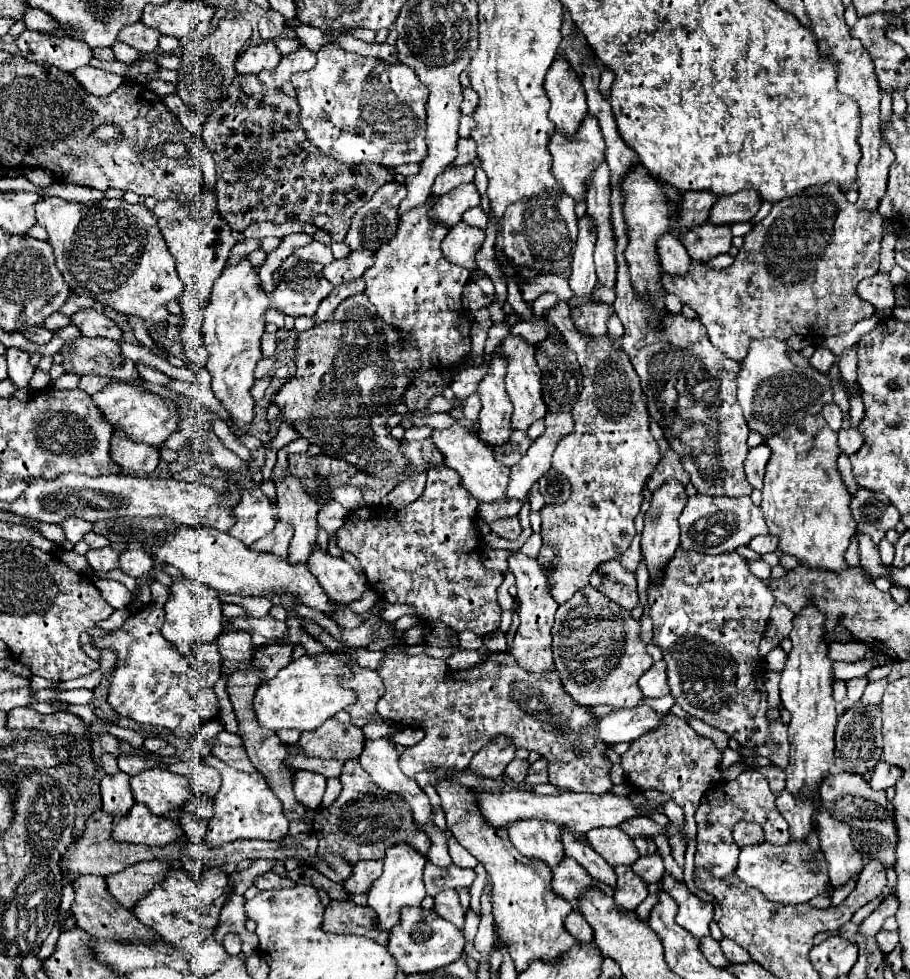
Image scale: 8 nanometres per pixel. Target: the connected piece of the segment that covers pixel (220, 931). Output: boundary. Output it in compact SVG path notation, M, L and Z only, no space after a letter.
M231 894L221 910L221 924L215 930L215 940L223 940L223 936L231 930L237 930L237 934L245 932L245 898L241 894Z

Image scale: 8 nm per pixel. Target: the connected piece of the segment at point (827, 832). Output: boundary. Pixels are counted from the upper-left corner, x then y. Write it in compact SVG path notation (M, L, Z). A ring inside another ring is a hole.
M823 808L817 814L817 834L829 866L831 886L833 890L839 890L847 882L851 882L863 868L861 856L853 846L849 826L831 818Z

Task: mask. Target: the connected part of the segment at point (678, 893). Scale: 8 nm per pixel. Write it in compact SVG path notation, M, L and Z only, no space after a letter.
M665 874L661 880L661 888L671 894L671 898L679 904L677 924L681 924L695 938L709 936L709 922L713 920L713 904L703 902L699 896L687 890L681 882L677 882L671 874Z

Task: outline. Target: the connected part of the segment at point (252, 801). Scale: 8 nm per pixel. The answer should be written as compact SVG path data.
M212 756L207 757L207 764L217 768L221 774L221 788L213 796L213 818L209 820L209 830L205 836L205 844L209 848L223 846L227 842L239 840L239 838L261 838L261 840L281 840L285 838L289 824L283 812L281 800L275 796L275 792L269 788L267 780L259 774L247 774L241 770L235 770L221 760Z

